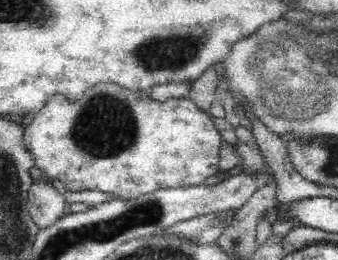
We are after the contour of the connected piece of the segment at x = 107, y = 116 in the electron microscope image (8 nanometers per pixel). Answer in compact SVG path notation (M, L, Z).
M102 82L94 85L86 91L86 94L78 100L78 102L70 101L61 94L51 96L45 105L35 114L31 123L26 127L26 132L23 134L25 147L33 153L34 166L40 170L49 182L59 180L64 184L65 188L72 192L82 192L82 190L101 190L106 192L114 198L133 199L142 196L143 194L150 194L156 190L165 188L178 188L187 186L196 186L203 184L208 176L212 176L218 170L218 153L220 150L220 140L222 136L220 132L214 127L212 116L207 115L206 112L198 108L194 101L186 99L155 101L148 95L148 92L130 91L122 86L110 82Z

